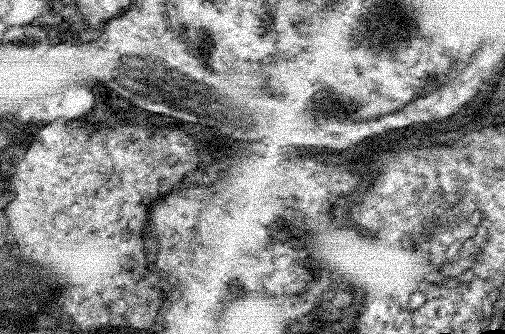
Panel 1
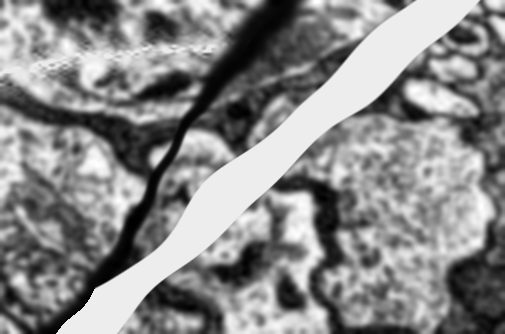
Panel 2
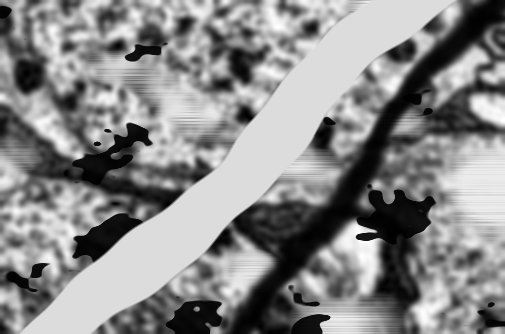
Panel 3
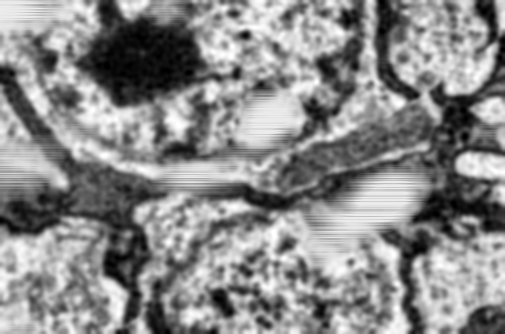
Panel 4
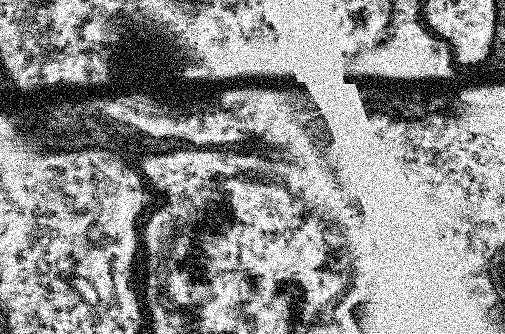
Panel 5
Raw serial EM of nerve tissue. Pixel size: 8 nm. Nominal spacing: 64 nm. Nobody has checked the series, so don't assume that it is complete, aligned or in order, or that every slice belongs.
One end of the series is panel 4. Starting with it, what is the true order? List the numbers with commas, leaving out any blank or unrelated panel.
4, 5, 1, 2, 3

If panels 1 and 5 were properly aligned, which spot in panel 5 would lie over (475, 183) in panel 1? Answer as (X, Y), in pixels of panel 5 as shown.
(41, 172)

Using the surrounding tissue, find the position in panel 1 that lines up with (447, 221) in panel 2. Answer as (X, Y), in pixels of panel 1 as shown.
(46, 233)

